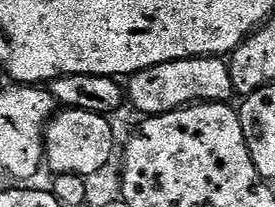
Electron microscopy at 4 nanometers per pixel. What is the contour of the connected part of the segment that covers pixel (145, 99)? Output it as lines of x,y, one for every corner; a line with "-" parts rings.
190,57
161,63
140,73
132,73
125,85
129,105
147,117
159,117
200,103
227,103
235,96
231,67
223,57

